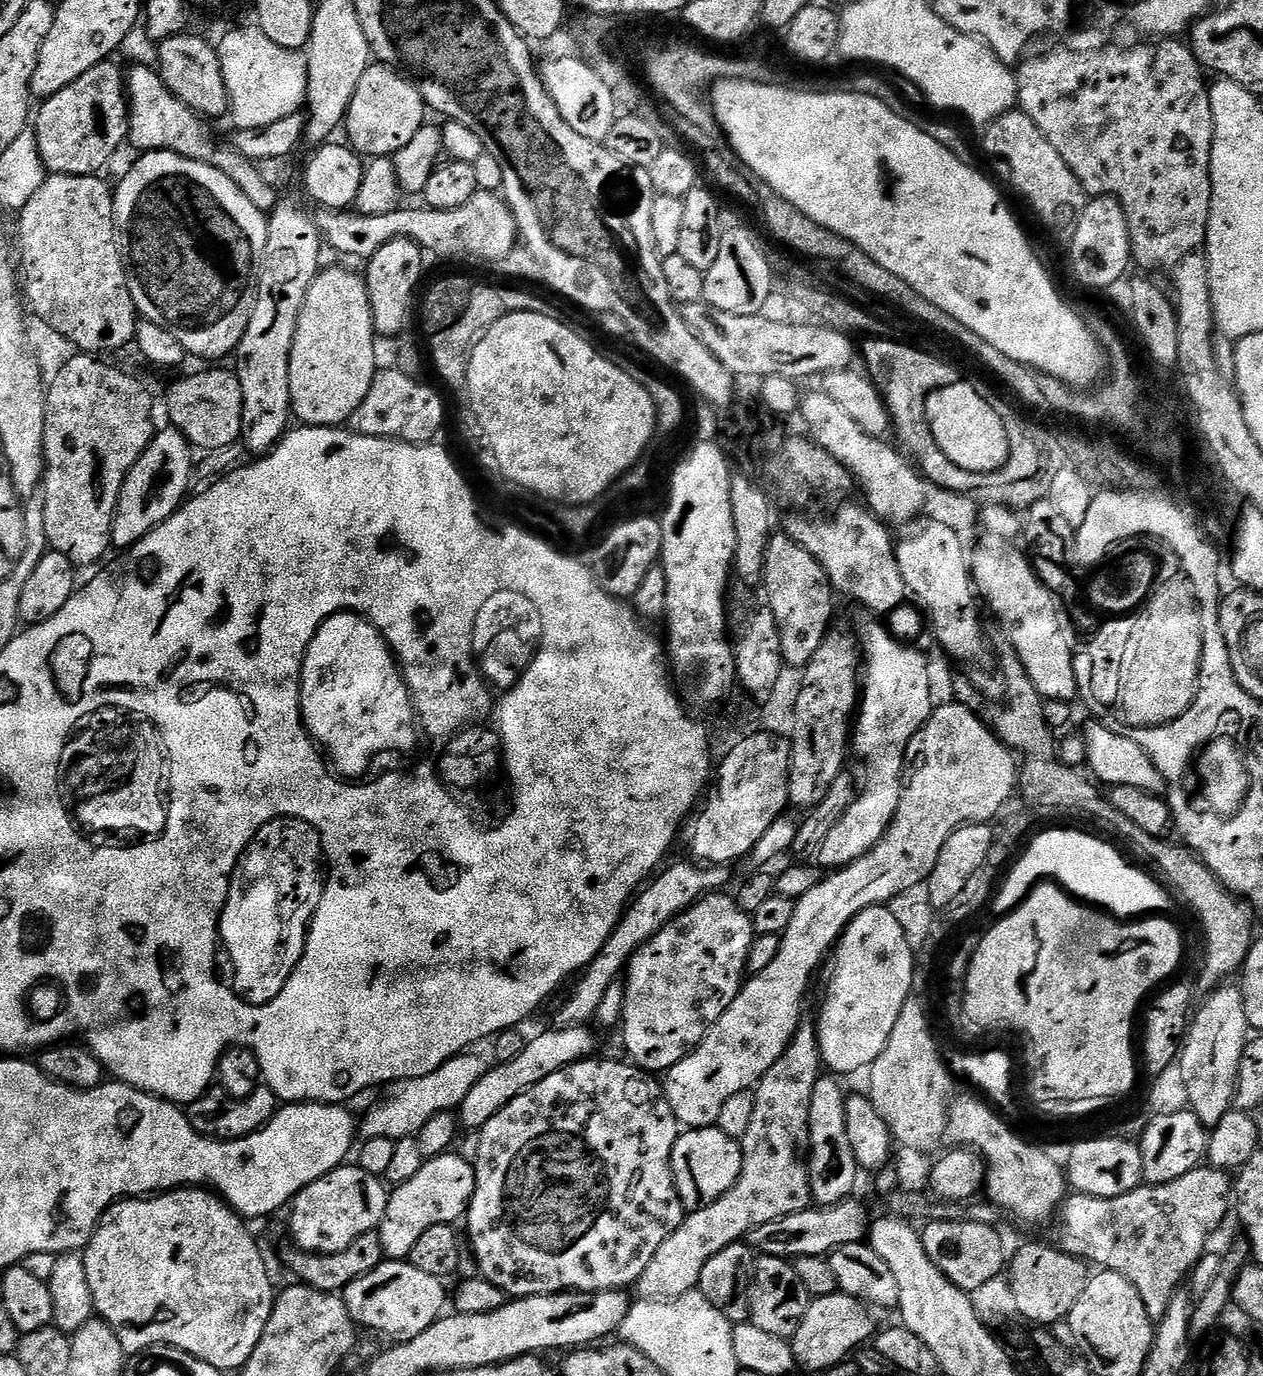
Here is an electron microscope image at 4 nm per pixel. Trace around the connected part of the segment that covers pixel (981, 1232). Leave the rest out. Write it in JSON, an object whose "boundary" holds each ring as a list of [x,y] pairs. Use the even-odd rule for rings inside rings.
{"boundary":[[[967,1218],[933,1220],[925,1223],[925,1225],[925,1228],[922,1228],[922,1235],[926,1246],[926,1254],[930,1254],[930,1262],[934,1262],[934,1266],[938,1266],[938,1270],[942,1270],[942,1274],[946,1274],[946,1278],[950,1278],[950,1282],[954,1282],[954,1286],[958,1286],[963,1292],[976,1294],[979,1288],[986,1287],[999,1272],[1001,1275],[1005,1271],[1004,1240],[995,1232],[997,1229],[993,1225],[975,1224],[973,1220]]]}

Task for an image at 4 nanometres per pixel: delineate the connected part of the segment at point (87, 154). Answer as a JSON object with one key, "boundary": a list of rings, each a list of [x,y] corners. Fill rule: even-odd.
{"boundary":[[[111,59],[86,70],[58,94],[47,97],[34,116],[34,131],[42,162],[57,176],[94,176],[112,160],[120,143],[128,140],[126,72]]]}

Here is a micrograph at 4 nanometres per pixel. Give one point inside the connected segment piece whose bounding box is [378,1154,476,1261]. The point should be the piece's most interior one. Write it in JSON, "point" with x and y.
{"point":[439,1194]}

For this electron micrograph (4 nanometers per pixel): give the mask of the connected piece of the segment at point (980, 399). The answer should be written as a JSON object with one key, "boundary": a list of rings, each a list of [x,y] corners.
{"boundary":[[[961,382],[934,389],[925,402],[925,414],[932,427],[934,438],[942,448],[942,454],[946,454],[946,458],[950,458],[955,465],[971,472],[996,472],[1008,461],[1010,442],[1007,440],[1002,418],[996,413],[996,404],[988,401],[984,396],[979,396],[974,385]]]}

